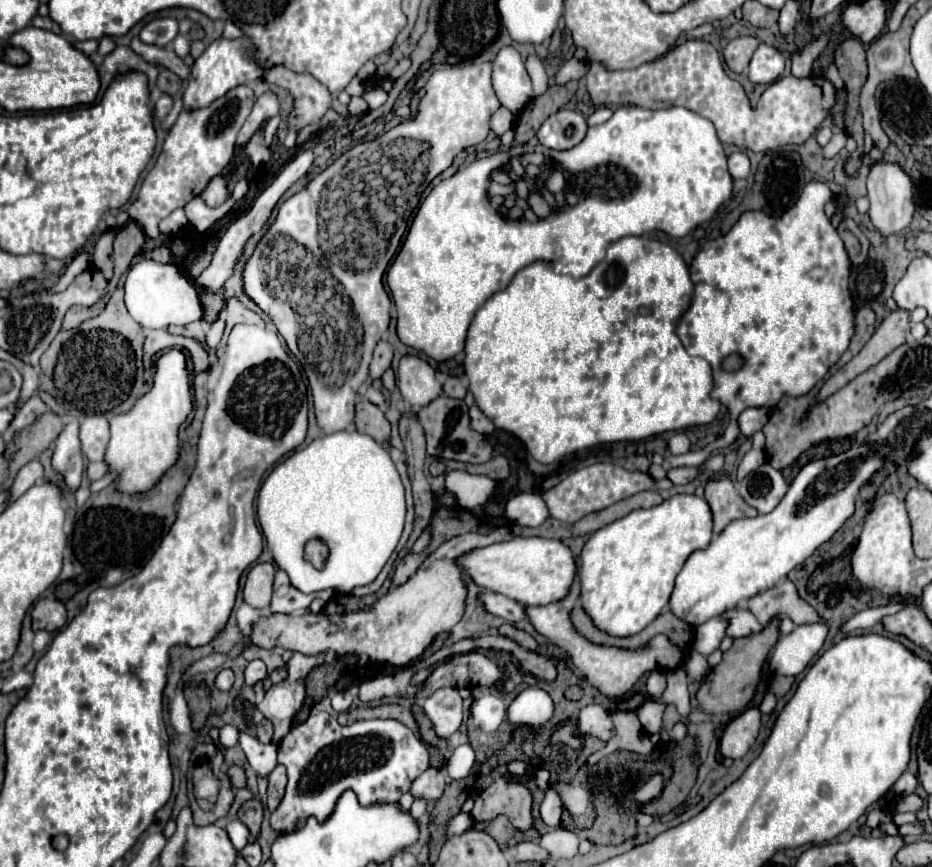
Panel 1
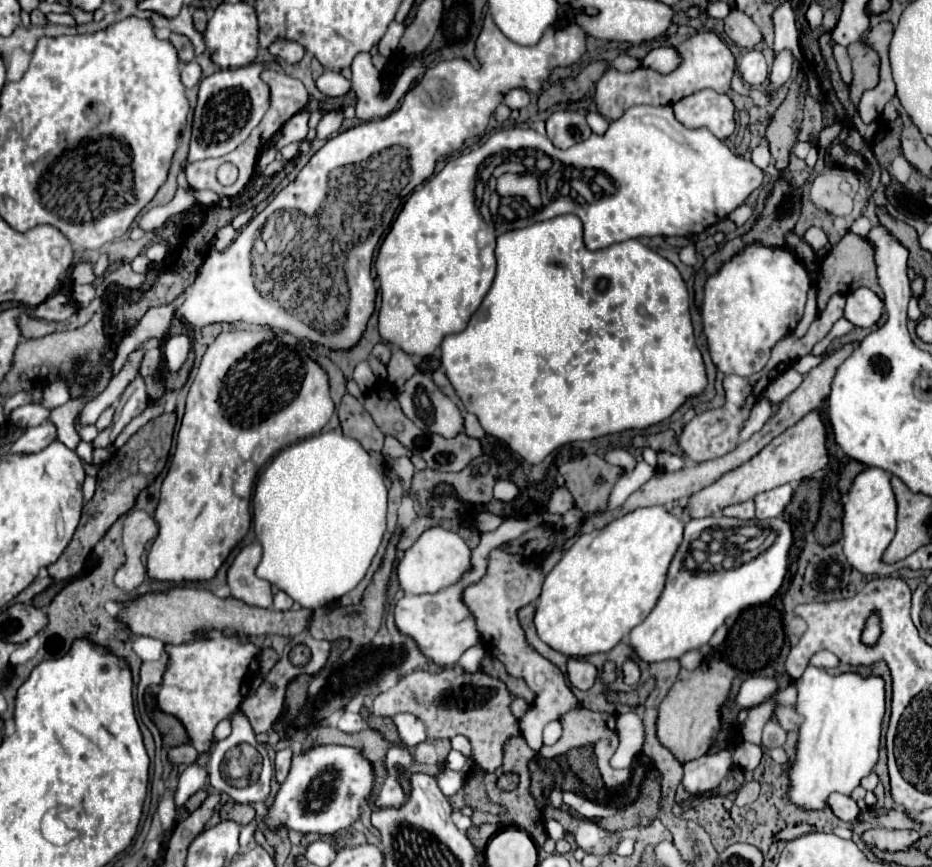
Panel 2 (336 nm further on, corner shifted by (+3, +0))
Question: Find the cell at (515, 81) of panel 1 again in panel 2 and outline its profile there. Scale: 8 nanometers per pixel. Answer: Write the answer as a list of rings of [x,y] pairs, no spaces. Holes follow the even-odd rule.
[[[511,89],[507,95],[505,95],[505,105],[509,109],[521,109],[521,107],[527,107],[529,105],[529,93],[525,89]]]

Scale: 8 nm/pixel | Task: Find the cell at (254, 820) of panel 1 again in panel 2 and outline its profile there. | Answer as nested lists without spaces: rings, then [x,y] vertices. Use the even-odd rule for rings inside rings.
[[[235,803],[235,807],[229,813],[229,819],[237,821],[239,825],[249,825],[253,821],[253,817],[255,817],[255,811],[253,811],[251,805],[239,805],[239,803]]]

